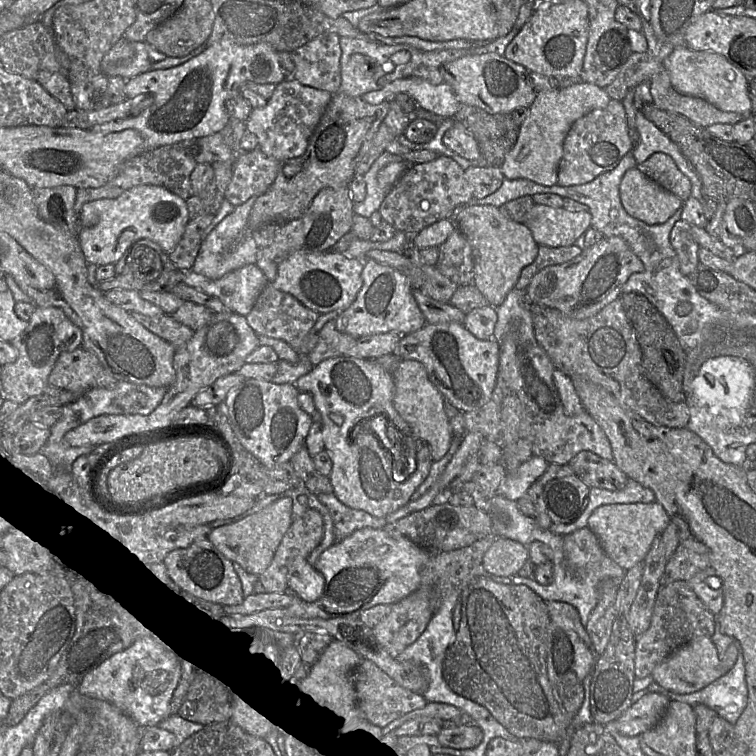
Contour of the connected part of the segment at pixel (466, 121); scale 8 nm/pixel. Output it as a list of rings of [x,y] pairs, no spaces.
[[[460,104],[454,121],[461,123],[478,143],[481,157],[491,166],[500,167],[515,146],[520,125],[510,113],[490,114],[483,109]]]

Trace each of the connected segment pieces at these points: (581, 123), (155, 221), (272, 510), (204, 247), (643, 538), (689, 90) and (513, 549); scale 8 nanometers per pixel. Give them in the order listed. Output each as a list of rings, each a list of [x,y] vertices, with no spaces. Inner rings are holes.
[[[610,99],[605,108],[587,113],[570,127],[564,139],[563,155],[558,165],[557,185],[573,186],[588,183],[614,169],[622,157],[632,150],[633,139],[622,101]]]
[[[140,185],[116,198],[83,204],[79,213],[77,238],[87,264],[115,264],[140,239],[156,242],[169,254],[180,241],[189,219],[186,201],[180,196],[164,187]]]
[[[282,497],[257,513],[251,514],[233,523],[212,528],[207,539],[228,560],[238,563],[249,573],[260,575],[269,566],[284,534],[292,523],[292,499]]]
[[[253,195],[245,203],[235,206],[209,234],[201,244],[201,248],[192,270],[210,279],[219,279],[225,274],[249,264],[255,264],[257,246],[252,232],[247,228],[247,220],[258,195]]]
[[[654,501],[601,505],[590,515],[587,527],[596,535],[606,555],[624,570],[628,570],[644,561],[654,538],[670,522],[663,506]]]
[[[686,45],[674,48],[663,60],[674,90],[678,93],[701,98],[724,112],[749,117],[752,107],[749,79],[724,56],[712,51],[695,51]]]
[[[499,536],[485,552],[481,565],[496,576],[517,575],[528,559],[528,546]]]

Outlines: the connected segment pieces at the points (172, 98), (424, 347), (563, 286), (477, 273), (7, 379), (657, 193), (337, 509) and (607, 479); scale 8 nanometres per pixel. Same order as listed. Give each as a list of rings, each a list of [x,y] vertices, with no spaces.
[[[220,40],[181,65],[149,70],[126,80],[127,99],[146,94],[153,96],[154,102],[137,114],[95,125],[90,130],[118,132],[135,129],[143,137],[144,151],[205,137],[220,132],[227,125],[230,117],[226,101],[241,94],[246,83],[278,84],[283,80],[284,72],[277,51],[269,44],[240,45],[230,40]]]
[[[457,322],[426,323],[418,331],[403,335],[393,351],[403,360],[422,363],[431,383],[445,400],[463,413],[478,410],[491,399],[497,381],[499,353],[500,345],[493,338],[480,340]]]
[[[604,237],[574,259],[548,266],[534,275],[525,289],[526,297],[538,306],[554,308],[575,319],[594,316],[606,305],[619,298],[622,286],[630,275],[644,271],[642,261],[624,239]]]
[[[471,205],[455,220],[456,228],[469,241],[474,256],[474,286],[483,294],[489,305],[501,305],[515,287],[523,268],[534,262],[539,245],[524,223],[506,218],[499,207],[493,205]]]
[[[35,307],[27,328],[12,342],[17,350],[14,362],[1,367],[1,394],[17,404],[43,394],[48,376],[62,352],[73,351],[82,343],[82,331],[57,307]]]
[[[637,166],[625,172],[620,183],[620,199],[630,216],[648,225],[665,223],[682,207],[684,202],[648,178]]]
[[[334,493],[318,495],[319,501],[327,507],[333,522],[336,541],[342,541],[354,531],[362,528],[384,528],[386,518],[377,518],[358,509],[343,504]]]
[[[590,451],[577,453],[568,465],[589,488],[618,491],[624,488],[629,479],[614,461],[601,458]]]

